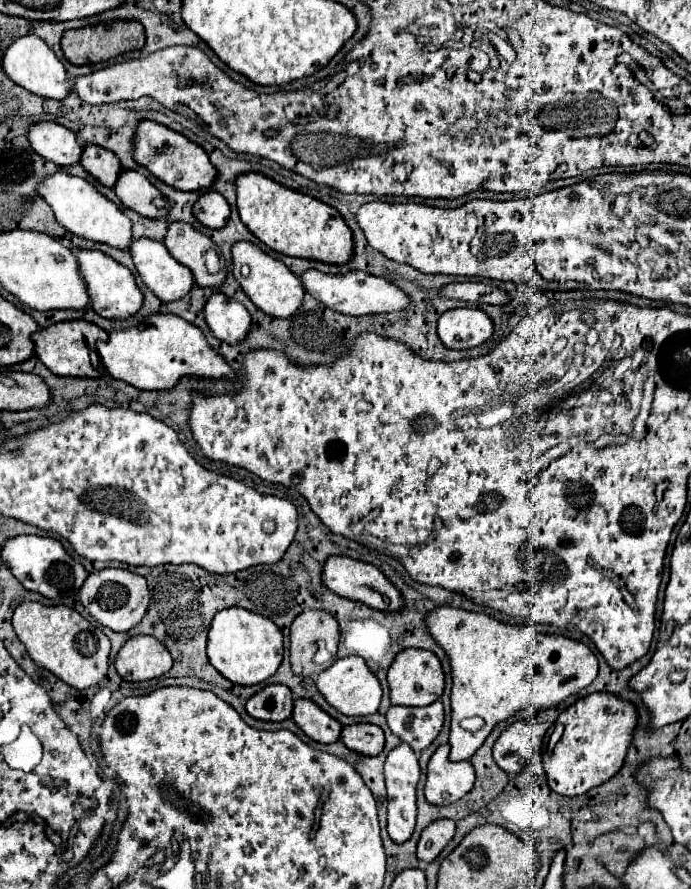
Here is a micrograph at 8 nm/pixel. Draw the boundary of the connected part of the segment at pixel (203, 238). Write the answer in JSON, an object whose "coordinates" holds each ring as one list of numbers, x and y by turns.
{"coordinates":[[175,221,169,225,163,243,179,263,183,263,185,267,189,267,193,271,195,285,201,285,203,289,219,289,225,283,227,269,223,269,217,275,211,275,205,265,205,253,209,249,215,249,219,253,217,245,215,245,215,241,211,241,211,237,193,229,189,223]]}

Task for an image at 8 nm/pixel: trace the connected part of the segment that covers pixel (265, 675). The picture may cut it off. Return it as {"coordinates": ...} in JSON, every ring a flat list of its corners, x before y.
{"coordinates":[[229,607,219,611,211,623,207,655,211,665,231,683,255,685,269,679,279,669,283,661,283,633,267,617,251,613,243,607]]}

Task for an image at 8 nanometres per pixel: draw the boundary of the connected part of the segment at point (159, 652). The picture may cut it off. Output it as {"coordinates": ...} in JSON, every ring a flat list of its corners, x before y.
{"coordinates":[[135,635,117,653,115,667,125,681,147,681,161,677,173,665,167,647,151,635]]}

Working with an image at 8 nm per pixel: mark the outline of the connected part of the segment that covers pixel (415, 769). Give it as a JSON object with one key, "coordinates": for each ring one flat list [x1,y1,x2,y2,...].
{"coordinates":[[401,743,387,755,387,761,385,761,385,783,387,783,387,797,389,797,387,831,389,831,389,837,399,845,405,843,415,829,415,817,417,817,415,789,417,789,419,777,421,777,421,771,419,771,417,753,407,743]]}

